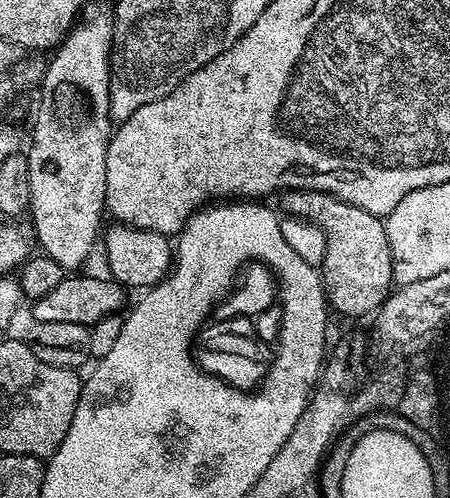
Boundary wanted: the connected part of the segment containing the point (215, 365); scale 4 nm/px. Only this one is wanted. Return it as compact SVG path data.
M232 318L226 322L214 321L206 325L195 339L197 365L211 376L221 378L240 390L252 391L265 381L271 362L265 358L266 343L257 337L254 323L247 318Z

